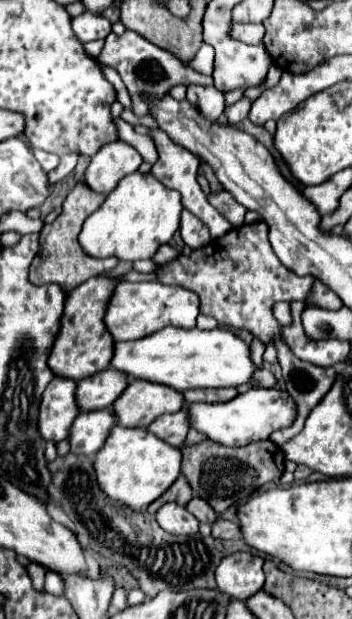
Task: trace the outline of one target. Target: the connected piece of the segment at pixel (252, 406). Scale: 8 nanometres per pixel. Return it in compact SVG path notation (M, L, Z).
M251 387L245 393L239 393L229 403L191 403L187 405L189 425L207 435L207 439L217 441L225 447L243 447L253 441L267 439L273 431L287 427L295 419L295 403L287 391Z

